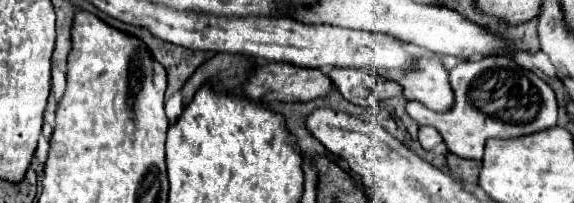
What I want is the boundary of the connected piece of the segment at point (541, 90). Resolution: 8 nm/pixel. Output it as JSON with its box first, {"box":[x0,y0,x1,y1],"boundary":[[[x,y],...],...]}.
{"box":[405,56,557,160],"boundary":[[[493,56],[493,58],[481,58],[477,62],[473,60],[461,60],[451,72],[449,72],[449,82],[455,94],[455,104],[447,112],[433,112],[425,108],[419,102],[407,102],[405,112],[419,124],[419,126],[433,126],[439,130],[443,136],[449,152],[461,156],[461,158],[471,158],[471,160],[481,160],[483,158],[483,144],[487,138],[517,138],[517,136],[527,136],[535,134],[547,128],[553,128],[557,122],[557,100],[553,90],[531,70],[525,70],[517,66],[515,62],[503,58],[503,56]]]}

